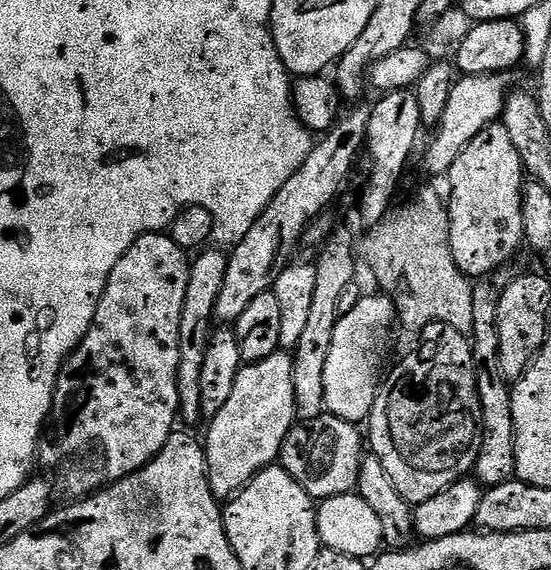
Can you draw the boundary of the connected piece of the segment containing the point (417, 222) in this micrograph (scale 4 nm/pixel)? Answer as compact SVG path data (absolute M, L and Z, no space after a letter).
M426 186L414 204L393 209L382 223L382 229L364 248L364 260L370 263L371 274L382 287L379 289L394 301L401 327L447 324L469 334L474 286L471 277L463 274L452 258L450 211L443 195L441 198L436 189Z

